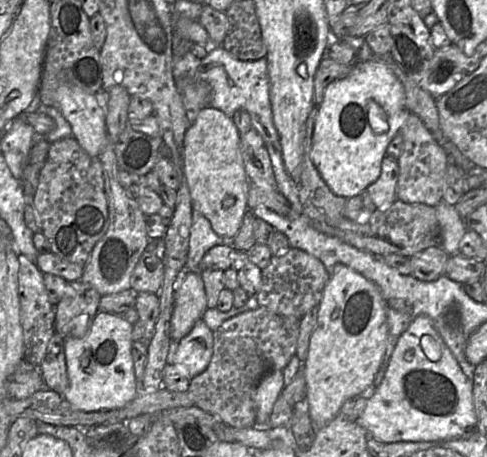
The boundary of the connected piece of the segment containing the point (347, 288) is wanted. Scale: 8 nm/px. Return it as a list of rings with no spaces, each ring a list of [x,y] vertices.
[[[337,264],[323,290],[318,305],[317,323],[310,337],[308,354],[304,361],[305,400],[316,430],[329,423],[346,400],[361,397],[361,393],[372,385],[386,351],[388,334],[386,305],[379,289],[354,270]]]

